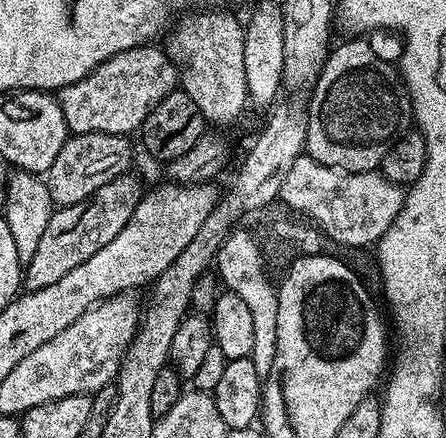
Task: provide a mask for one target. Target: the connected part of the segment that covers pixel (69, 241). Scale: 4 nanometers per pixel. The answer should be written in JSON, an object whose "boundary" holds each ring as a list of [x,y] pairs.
{"boundary":[[[122,174],[111,182],[107,182],[99,190],[95,190],[95,194],[90,196],[84,204],[58,207],[53,213],[51,222],[47,222],[47,230],[43,230],[43,238],[39,242],[35,254],[31,254],[31,262],[24,265],[24,287],[30,292],[43,290],[45,286],[51,286],[51,282],[59,282],[59,278],[63,278],[63,274],[71,274],[71,270],[75,270],[75,266],[79,266],[79,262],[87,262],[87,258],[91,258],[91,254],[99,254],[99,250],[103,250],[103,246],[107,246],[107,242],[111,242],[111,238],[115,238],[115,234],[119,234],[119,230],[123,230],[123,226],[127,226],[142,195],[143,187],[141,188],[140,182],[133,177],[133,174]]]}

